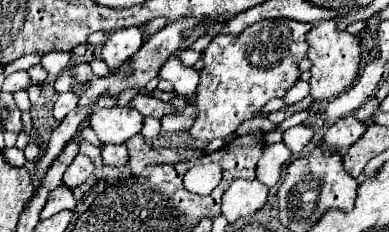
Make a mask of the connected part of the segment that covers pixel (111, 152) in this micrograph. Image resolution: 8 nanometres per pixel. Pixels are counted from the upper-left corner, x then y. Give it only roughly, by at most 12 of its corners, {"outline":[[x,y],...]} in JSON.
{"outline":[[125,144],[103,146],[107,166],[123,166],[129,160]]}

